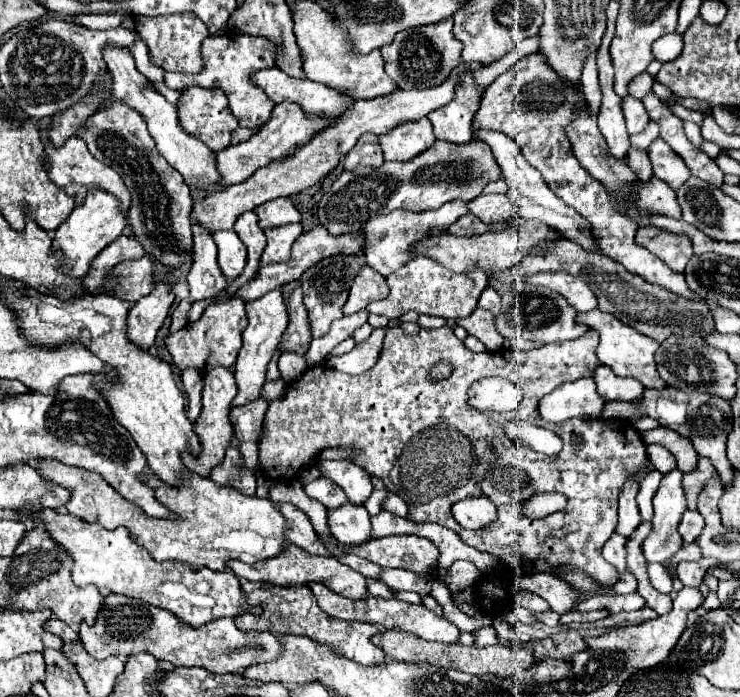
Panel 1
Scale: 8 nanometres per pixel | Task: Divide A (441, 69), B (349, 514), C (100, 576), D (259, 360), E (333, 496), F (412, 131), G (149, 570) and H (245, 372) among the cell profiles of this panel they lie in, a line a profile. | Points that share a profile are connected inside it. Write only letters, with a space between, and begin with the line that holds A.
A
B
C G
D H
E
F

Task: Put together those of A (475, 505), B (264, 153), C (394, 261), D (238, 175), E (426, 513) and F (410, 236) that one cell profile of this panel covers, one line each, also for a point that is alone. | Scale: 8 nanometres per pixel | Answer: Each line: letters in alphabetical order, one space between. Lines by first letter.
A
B D
C F
E

